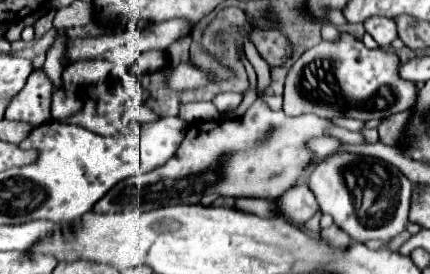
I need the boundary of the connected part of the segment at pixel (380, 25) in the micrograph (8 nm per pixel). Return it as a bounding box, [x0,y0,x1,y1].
[364,18,398,48]

